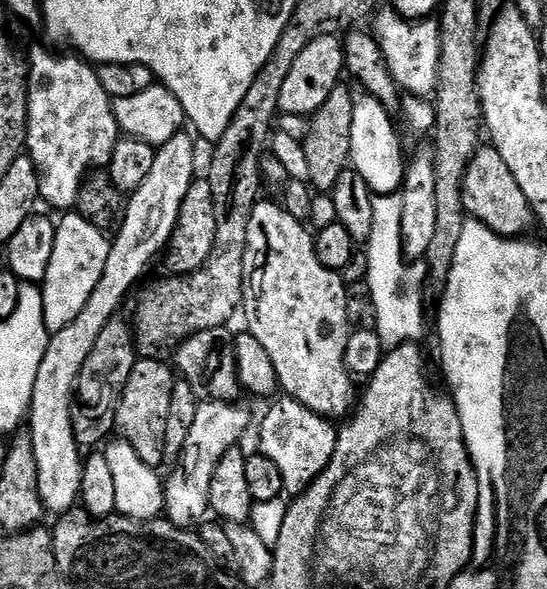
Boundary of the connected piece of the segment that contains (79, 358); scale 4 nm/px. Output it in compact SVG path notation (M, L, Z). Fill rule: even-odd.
M181 130L177 136L170 138L170 142L157 147L154 170L150 170L146 182L142 182L142 186L138 186L138 190L127 197L128 209L115 233L117 236L116 240L114 236L111 243L112 250L106 262L106 270L102 272L94 294L88 296L86 306L82 306L82 314L78 314L78 318L74 318L70 326L59 327L51 335L43 363L38 370L28 415L28 428L39 468L39 492L45 509L51 513L71 511L77 505L82 490L84 458L74 432L72 392L78 386L85 363L94 350L103 327L120 312L118 310L123 306L128 291L143 278L152 259L163 248L165 251L171 245L182 202L186 202L186 190L190 190L192 181L197 179L197 137L189 132Z

